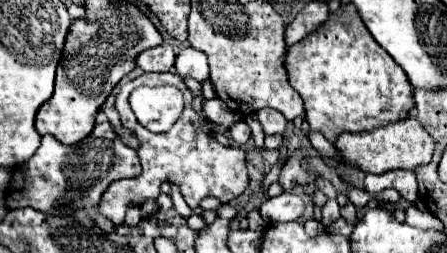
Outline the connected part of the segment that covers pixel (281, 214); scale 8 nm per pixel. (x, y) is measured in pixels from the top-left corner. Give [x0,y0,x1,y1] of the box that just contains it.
[259,193,303,223]

